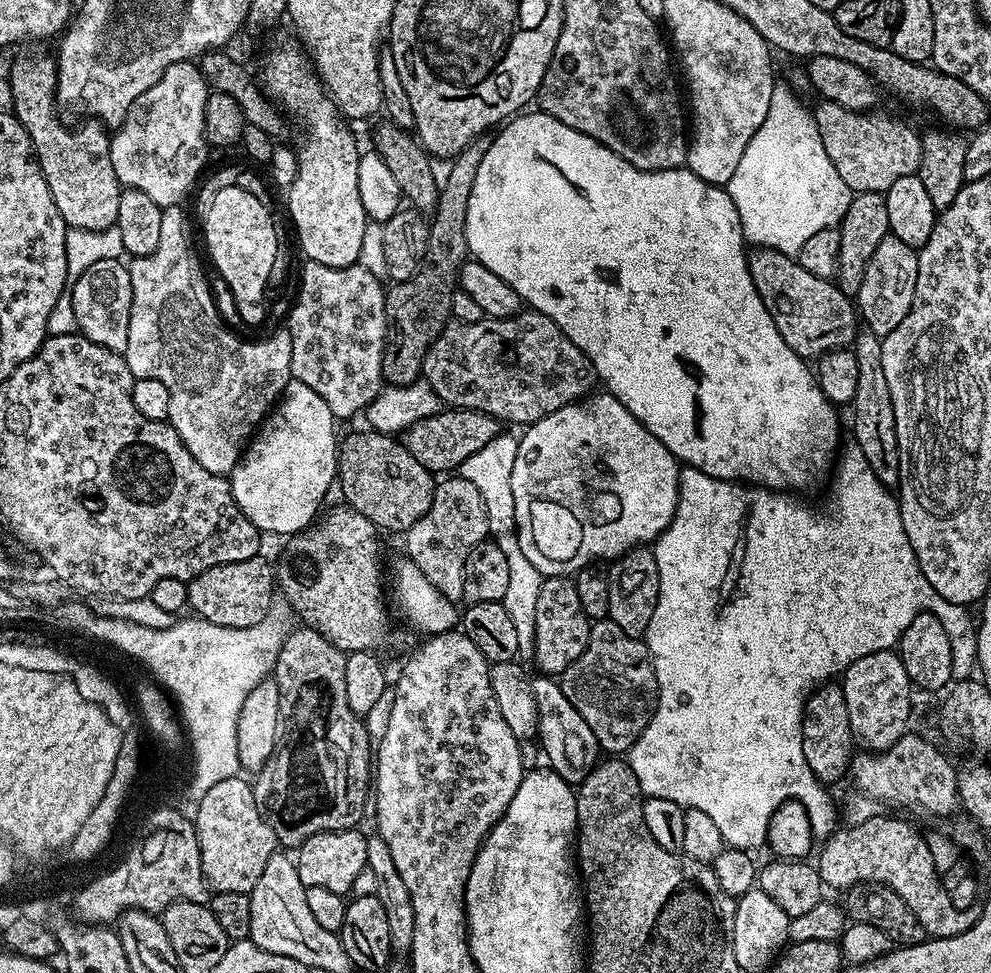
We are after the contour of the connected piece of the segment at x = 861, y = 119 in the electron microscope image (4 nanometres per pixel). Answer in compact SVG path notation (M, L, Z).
M821 99L820 105L814 108L818 135L822 138L822 147L826 149L826 155L830 162L834 162L834 170L846 186L850 186L853 194L857 192L887 192L898 178L917 175L919 164L922 162L922 140L921 133L915 132L908 124L899 124L892 116L887 116L881 110L869 110L866 112L855 112L846 106L838 106L838 102Z

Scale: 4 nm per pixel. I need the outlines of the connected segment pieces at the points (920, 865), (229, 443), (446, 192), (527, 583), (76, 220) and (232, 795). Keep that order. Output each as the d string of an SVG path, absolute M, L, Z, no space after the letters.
M879 814L869 818L858 826L840 826L836 831L823 841L820 852L820 861L815 861L814 867L820 873L820 881L829 889L841 888L847 890L860 883L885 884L890 890L896 891L913 910L915 917L922 922L927 935L935 938L937 936L957 936L967 930L972 924L974 916L971 911L962 911L954 908L950 900L945 881L936 872L934 861L930 856L930 849L924 841L925 833L916 829L914 825L899 820L896 816L885 816Z
M183 207L165 208L162 214L162 234L158 250L149 256L137 256L127 265L132 287L130 306L130 334L123 358L130 366L133 377L154 378L166 386L170 394L167 423L180 435L186 450L210 474L227 477L260 427L265 416L284 395L284 387L292 379L292 343L287 327L280 326L273 336L265 340L239 340L230 329L224 328L220 312L212 301L212 292L204 281L200 260L192 249L188 237L188 224L184 221Z
M487 135L477 136L459 154L451 157L448 177L445 180L443 177L439 185L436 206L430 216L428 249L420 268L410 278L393 283L392 288L387 289L384 298L386 330L382 374L389 385L405 385L421 379L430 346L450 322L452 295L458 290L460 267L470 256L466 242L466 206L474 174L478 174L478 166L482 166L489 143Z
M515 435L496 436L490 442L486 442L486 446L478 450L478 454L470 454L470 458L466 458L464 465L458 470L458 475L466 482L474 482L478 494L482 494L482 502L486 506L488 515L488 536L496 543L498 550L506 554L506 562L510 562L513 585L517 589L520 587L532 590L537 587L538 573L534 566L530 566L526 554L522 554L522 546L518 542L516 533L514 490L510 490L510 474L514 474L514 458L518 458L519 445L520 441Z
M24 52L12 64L12 112L26 130L32 151L50 186L50 194L69 228L106 230L118 218L122 185L110 162L110 136L105 125L88 122L71 132L60 121L56 103L56 61L44 52Z
M236 775L226 782L218 782L206 790L206 794L199 797L194 815L196 825L196 837L200 847L200 861L202 862L202 874L208 880L208 887L212 892L246 892L251 893L253 886L262 878L262 869L266 862L278 850L278 841L274 830L264 821L263 814L258 810L254 798L252 784L244 781L243 775Z

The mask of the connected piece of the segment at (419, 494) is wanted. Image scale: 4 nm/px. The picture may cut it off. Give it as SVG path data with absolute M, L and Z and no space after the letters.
M365 431L352 432L338 444L336 475L344 495L343 503L370 518L370 522L385 533L407 533L433 505L435 475L414 458L404 442L396 441L394 435Z

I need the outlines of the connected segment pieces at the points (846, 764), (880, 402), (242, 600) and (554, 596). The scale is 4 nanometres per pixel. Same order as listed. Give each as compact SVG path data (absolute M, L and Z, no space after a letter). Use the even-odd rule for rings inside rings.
M836 682L821 683L819 688L814 688L806 698L802 710L802 754L806 758L806 766L825 786L833 786L840 779L847 777L850 772L850 765L854 755L854 737L850 730L850 713L846 710L846 694L843 687Z
M867 330L857 331L854 351L858 358L858 390L854 390L854 398L850 405L852 411L851 439L860 447L870 470L890 490L900 482L900 451L898 450L898 434L894 422L894 401L890 398L890 386L886 382L886 373L882 366L882 339Z
M256 555L246 562L226 562L218 566L210 566L202 570L193 580L187 581L188 600L187 607L193 608L195 615L206 622L214 622L218 626L230 626L231 628L245 628L254 626L266 618L266 614L272 611L274 603L274 568L271 563L263 560L263 555Z
M550 576L539 581L538 587L535 589L536 604L531 605L534 614L534 638L532 639L531 659L536 659L536 664L541 673L553 678L559 677L560 673L570 666L570 662L574 662L574 658L578 658L578 654L582 654L582 650L586 650L586 642L590 638L590 630L592 624L588 619L586 610L582 610L582 602L578 598L578 590L576 589L575 579L567 576Z

